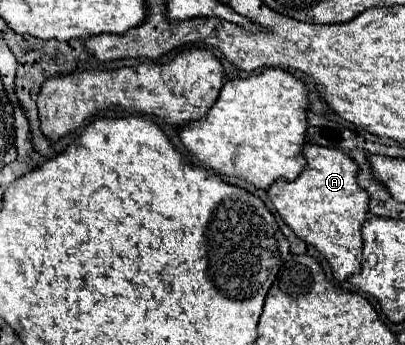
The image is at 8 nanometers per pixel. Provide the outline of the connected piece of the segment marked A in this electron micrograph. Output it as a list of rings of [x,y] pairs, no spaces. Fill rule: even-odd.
[[[318,144],[304,146],[306,168],[298,180],[276,180],[268,188],[276,212],[292,228],[292,232],[314,246],[332,268],[338,282],[360,272],[362,262],[362,234],[360,226],[368,216],[368,194],[356,184],[356,162],[336,148],[324,148]]]

